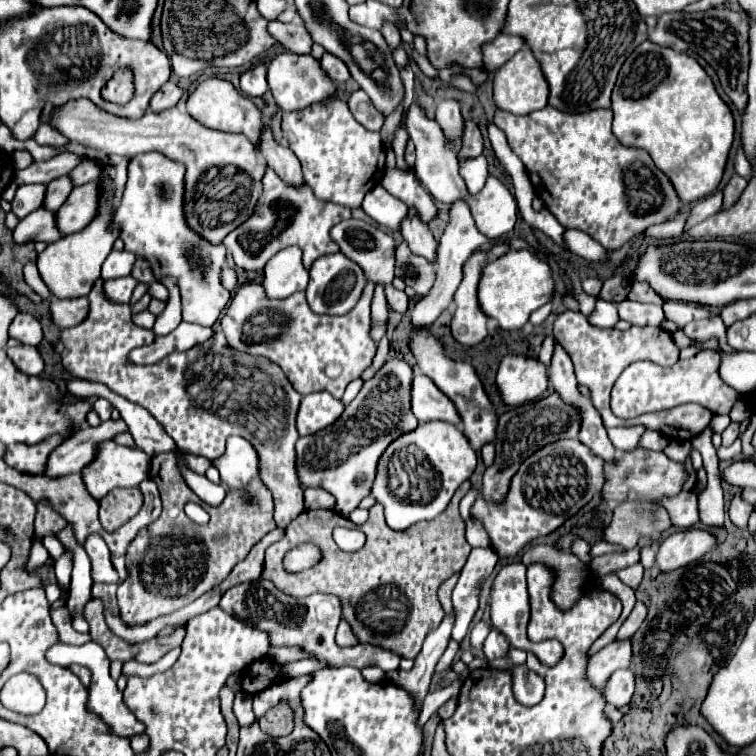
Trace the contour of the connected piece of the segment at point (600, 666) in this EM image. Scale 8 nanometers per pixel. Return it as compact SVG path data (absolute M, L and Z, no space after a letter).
M615 640L593 654L587 662L587 680L595 688L603 688L607 678L631 664L631 642L629 640Z

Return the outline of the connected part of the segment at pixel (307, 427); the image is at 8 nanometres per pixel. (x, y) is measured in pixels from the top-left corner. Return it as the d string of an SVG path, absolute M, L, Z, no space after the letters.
M315 392L311 396L303 396L297 413L297 431L299 436L315 434L325 426L333 424L343 412L343 402L335 400L327 392Z

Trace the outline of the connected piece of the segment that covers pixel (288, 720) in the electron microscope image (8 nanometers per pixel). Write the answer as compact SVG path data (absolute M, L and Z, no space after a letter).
M286 700L280 702L280 716L259 719L261 730L271 738L286 736L293 730L293 711Z

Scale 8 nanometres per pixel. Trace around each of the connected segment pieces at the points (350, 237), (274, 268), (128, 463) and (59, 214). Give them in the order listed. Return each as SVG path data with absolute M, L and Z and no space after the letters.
M345 220L345 222L339 222L335 228L331 228L331 238L339 244L341 252L349 258L349 260L355 260L355 264L359 264L363 268L363 274L367 274L367 278L373 282L373 284L391 284L393 282L393 268L395 268L395 240L383 232L381 228L369 224L369 222L363 222L363 220Z
M289 246L277 252L265 266L263 288L267 298L283 300L295 292L307 288L309 272L301 264L301 250L297 246Z
M115 442L99 444L99 456L83 468L87 492L101 500L113 488L137 486L149 476L149 456L139 448L125 448Z
M97 182L75 186L71 190L71 196L55 212L55 222L63 236L79 232L91 222L97 212L97 194Z

